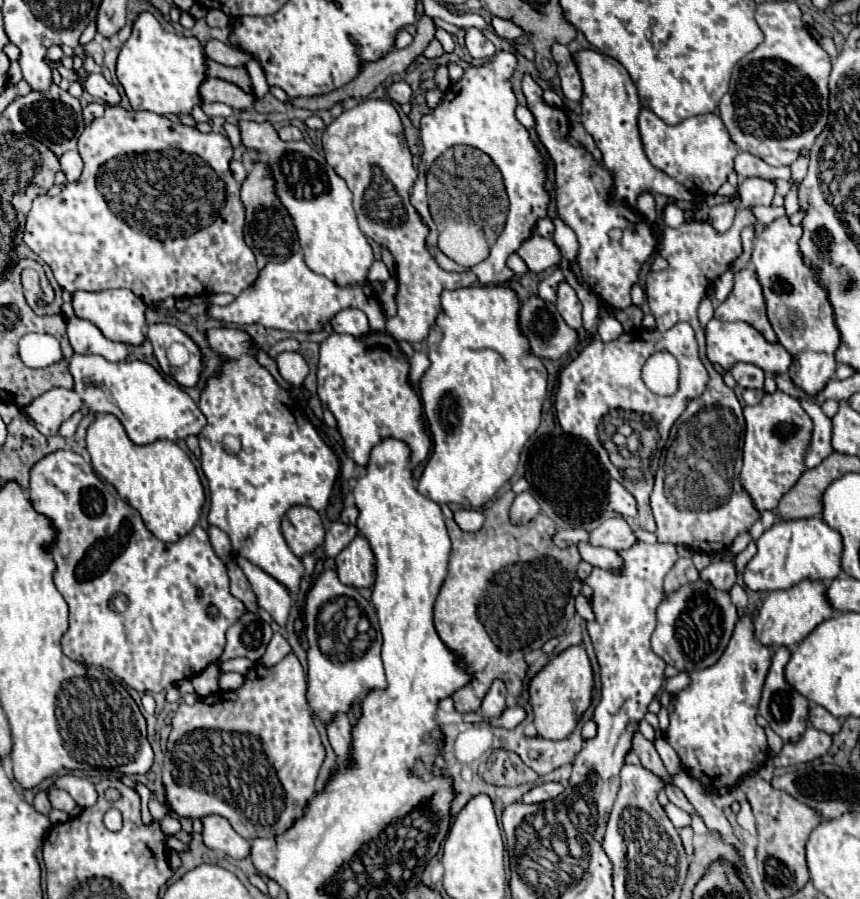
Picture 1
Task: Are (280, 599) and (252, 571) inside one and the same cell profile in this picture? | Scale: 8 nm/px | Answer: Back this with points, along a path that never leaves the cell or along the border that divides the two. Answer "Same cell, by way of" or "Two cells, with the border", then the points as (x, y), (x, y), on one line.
Same cell, by way of (280, 596)

